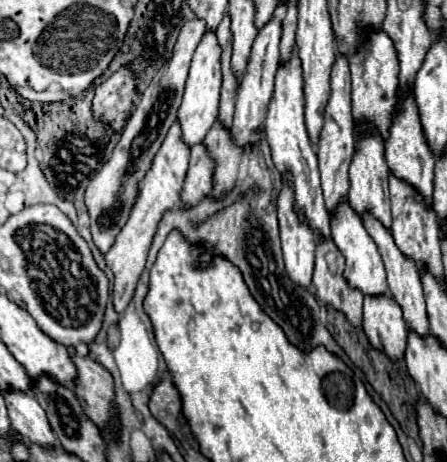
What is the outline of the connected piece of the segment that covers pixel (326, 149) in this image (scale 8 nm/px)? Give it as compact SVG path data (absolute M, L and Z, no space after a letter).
M345 55L335 57L333 73L331 73L331 97L325 107L323 115L323 129L317 143L317 159L319 159L319 173L321 173L321 187L325 195L327 211L337 207L337 203L347 197L349 191L349 163L353 157L355 147L355 123L351 115L351 75L349 75L349 59Z

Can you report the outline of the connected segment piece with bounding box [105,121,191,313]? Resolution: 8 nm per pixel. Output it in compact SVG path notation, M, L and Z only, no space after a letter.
M175 121L163 141L161 149L157 151L157 157L153 157L153 165L149 167L149 173L145 173L145 177L141 181L141 193L139 193L137 203L131 209L129 221L125 223L125 227L117 235L113 247L105 255L105 263L115 275L113 305L115 305L117 313L125 311L125 307L129 305L129 301L135 293L135 285L145 267L147 251L151 247L151 241L153 241L153 235L157 231L163 211L177 207L181 203L181 189L183 189L185 175L187 175L187 165L189 165L189 151L191 151L191 147L185 145L185 141L181 141L181 125L177 125L177 121Z

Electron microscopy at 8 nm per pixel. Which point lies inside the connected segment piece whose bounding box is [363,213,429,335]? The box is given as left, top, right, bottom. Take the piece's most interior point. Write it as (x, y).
(402, 273)

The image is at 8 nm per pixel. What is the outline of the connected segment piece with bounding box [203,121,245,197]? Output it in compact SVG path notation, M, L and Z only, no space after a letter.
M215 121L209 133L205 135L205 147L209 155L215 159L215 185L211 195L221 197L225 195L237 179L237 169L243 157L243 149L239 145L233 145L233 133L231 129L225 129L221 121Z

